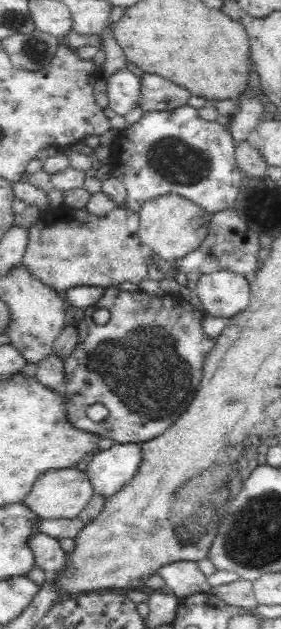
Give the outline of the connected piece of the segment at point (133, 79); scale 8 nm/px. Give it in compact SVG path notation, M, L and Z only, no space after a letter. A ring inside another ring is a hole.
M128 68L115 71L107 79L108 106L117 115L125 115L139 106L141 99L140 78Z

